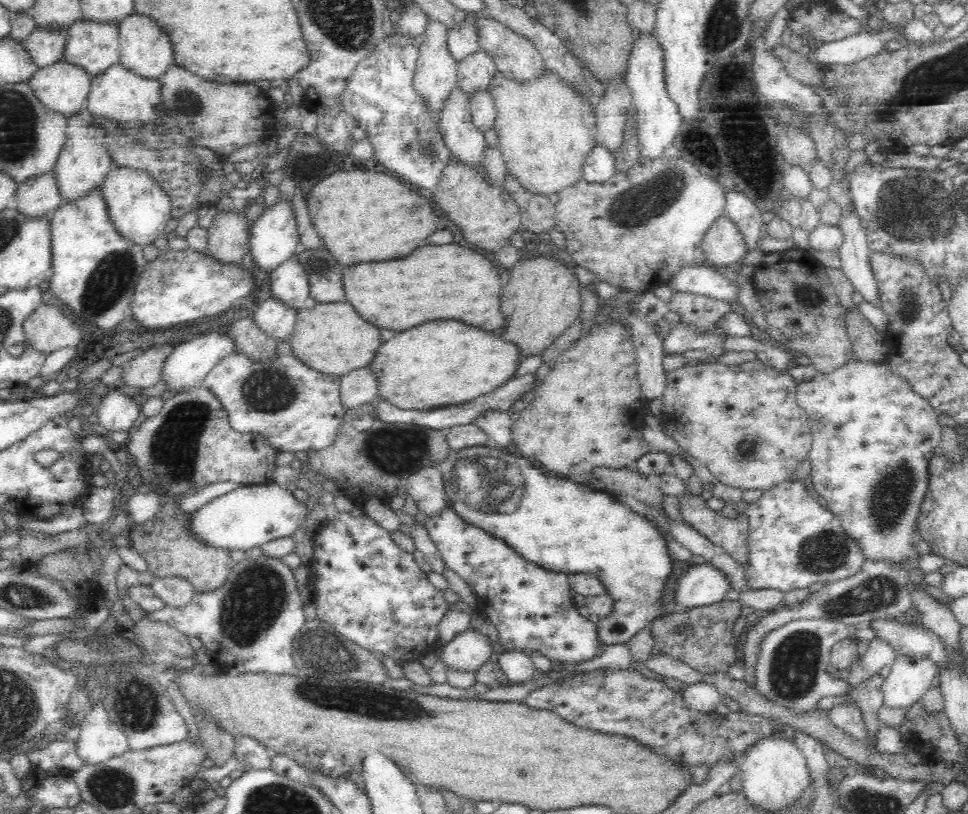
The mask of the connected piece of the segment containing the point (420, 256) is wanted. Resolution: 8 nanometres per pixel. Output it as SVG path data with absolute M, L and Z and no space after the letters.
M428 244L400 260L343 267L342 280L346 300L364 321L379 329L408 330L422 322L444 318L482 324L482 330L506 326L506 315L500 312L500 274L488 256L469 247Z

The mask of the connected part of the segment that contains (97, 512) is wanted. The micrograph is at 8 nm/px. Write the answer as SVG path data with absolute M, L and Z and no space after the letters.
M91 484L89 493L81 500L86 523L107 524L112 514L114 502L112 487L98 487Z

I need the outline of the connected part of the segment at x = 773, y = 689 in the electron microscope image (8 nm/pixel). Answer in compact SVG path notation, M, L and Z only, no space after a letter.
M800 618L770 630L758 648L755 688L774 704L794 712L816 710L826 696L848 695L849 682L828 674L828 664L832 646L851 633L852 625L824 618Z

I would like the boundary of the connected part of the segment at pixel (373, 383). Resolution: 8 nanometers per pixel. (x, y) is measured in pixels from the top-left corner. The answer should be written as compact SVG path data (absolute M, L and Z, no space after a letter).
M369 366L343 374L340 378L340 401L344 409L372 404L378 399L378 379Z

